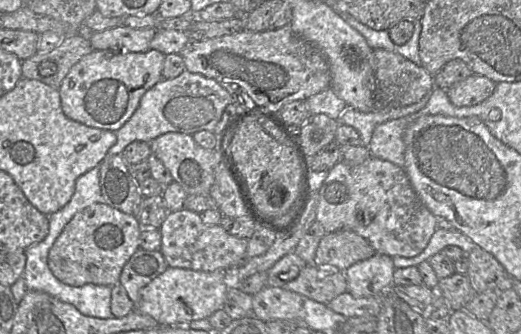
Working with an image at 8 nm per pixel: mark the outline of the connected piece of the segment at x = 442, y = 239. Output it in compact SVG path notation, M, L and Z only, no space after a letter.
M438 218L438 228L422 253L411 258L392 257L394 266L396 269L417 267L418 264L428 261L432 256L440 253L443 248L448 246L457 246L469 253L479 247L464 234L454 229L446 219Z

